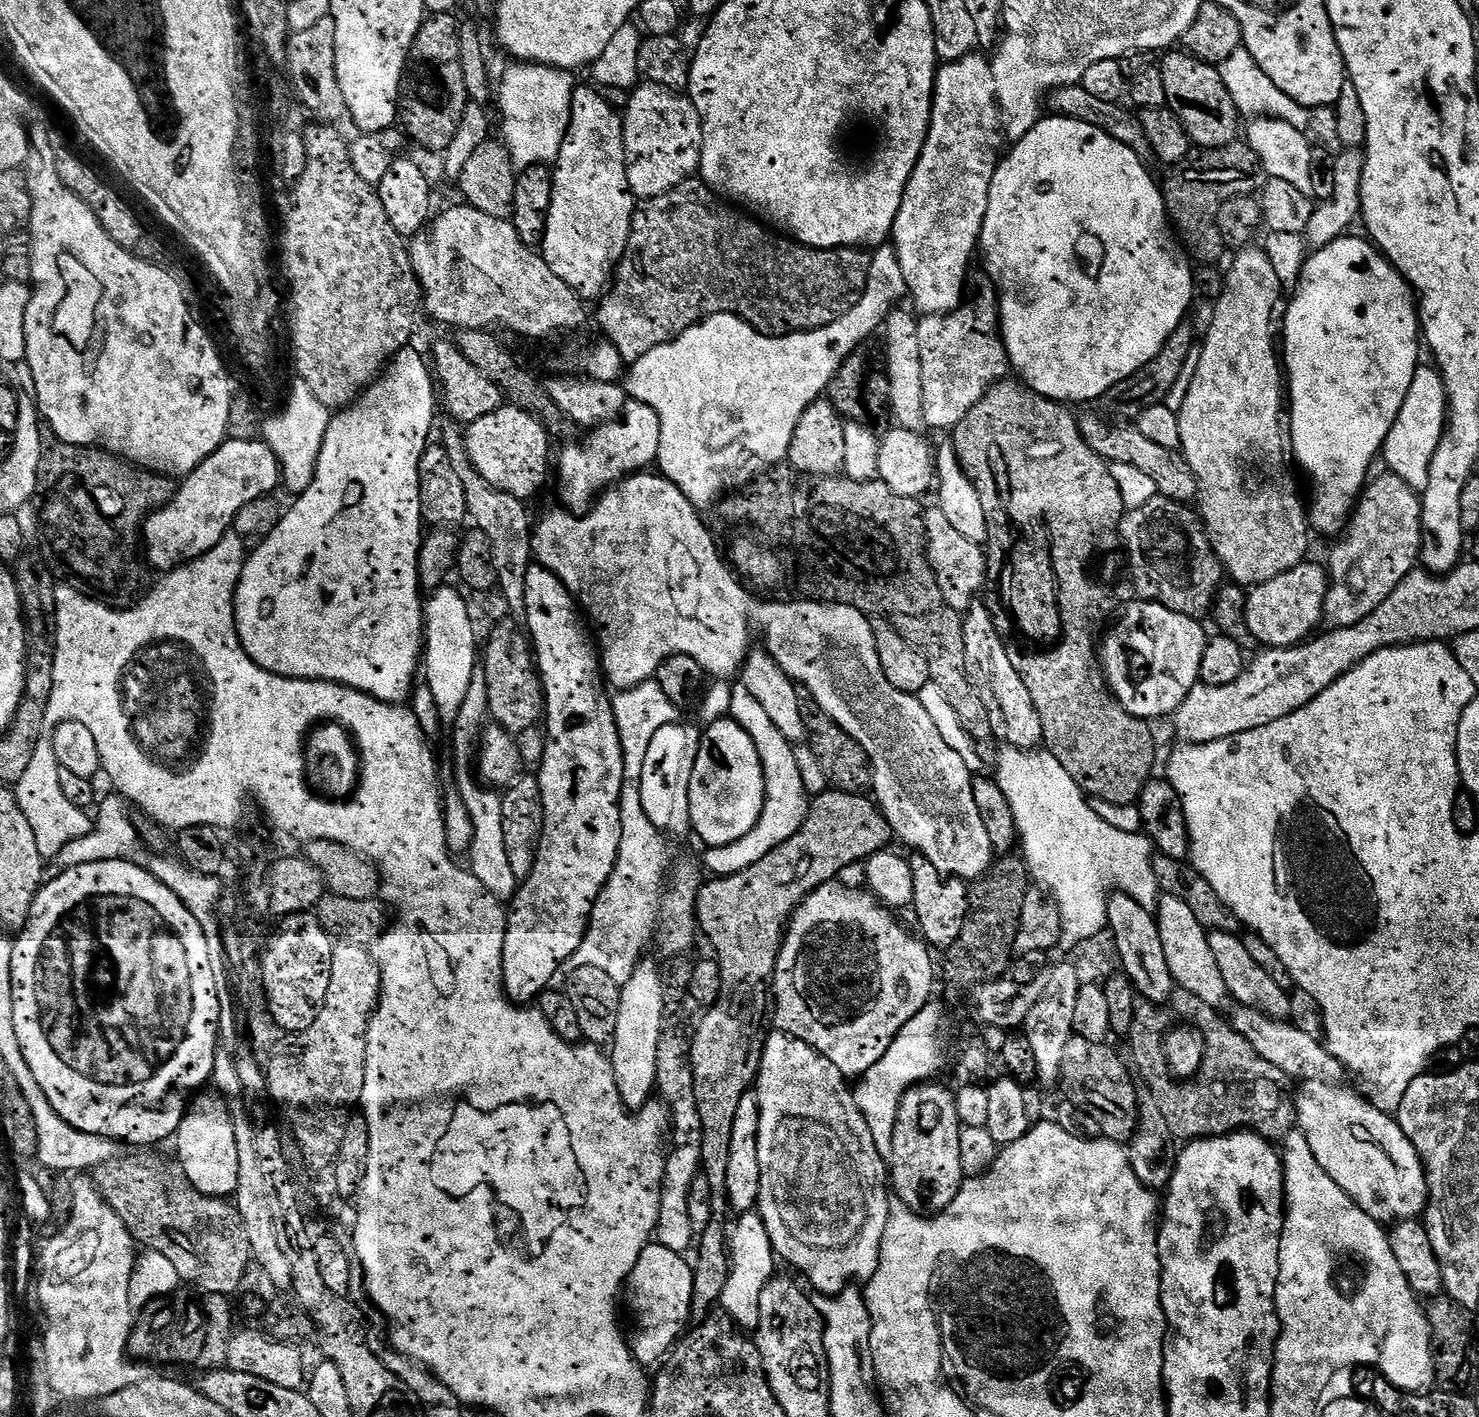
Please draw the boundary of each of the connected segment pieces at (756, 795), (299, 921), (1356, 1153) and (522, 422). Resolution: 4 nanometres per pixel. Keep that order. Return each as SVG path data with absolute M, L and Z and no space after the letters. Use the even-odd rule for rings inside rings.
M725 718L716 720L707 729L703 729L698 746L698 758L694 762L694 774L690 778L690 818L692 819L692 832L705 840L708 848L726 846L730 842L738 842L758 822L764 805L765 782L762 764L758 758L758 750L742 730L737 720Z
M315 911L295 912L279 921L266 946L260 954L260 982L267 998L267 1004L275 1027L284 1034L305 1032L320 1017L322 1006L326 1002L326 990L330 990L330 966L332 965L332 936L320 925Z
M1321 1080L1303 1081L1295 1089L1296 1122L1299 1131L1306 1134L1318 1166L1346 1190L1346 1194L1360 1209L1381 1222L1416 1220L1428 1207L1428 1183L1424 1177L1424 1167L1420 1156L1414 1150L1410 1138L1400 1128L1400 1121L1389 1113L1378 1110L1359 1091L1351 1092L1343 1083L1327 1084Z
M502 406L486 418L467 425L464 445L468 460L478 470L478 474L500 492L528 502L544 484L548 472L548 444L550 437L536 417L526 410Z

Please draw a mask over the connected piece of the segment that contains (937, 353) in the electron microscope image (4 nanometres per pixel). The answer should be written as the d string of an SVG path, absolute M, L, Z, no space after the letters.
M991 283L971 293L970 299L945 316L924 316L918 326L918 346L922 357L922 418L932 428L951 430L970 414L983 396L1009 375L1010 365L1004 337L1000 335L1000 298Z

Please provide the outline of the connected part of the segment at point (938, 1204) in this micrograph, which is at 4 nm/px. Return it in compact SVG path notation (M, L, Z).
M937 1082L917 1084L908 1089L898 1106L894 1138L890 1149L890 1188L895 1199L914 1212L935 1214L944 1211L954 1202L966 1177L962 1170L962 1157L958 1150L961 1122L956 1110L956 1097Z

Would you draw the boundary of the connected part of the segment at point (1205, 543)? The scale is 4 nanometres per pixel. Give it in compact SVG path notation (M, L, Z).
M1157 495L1140 509L1129 511L1119 521L1119 528L1128 551L1126 568L1132 571L1132 584L1139 599L1151 600L1166 606L1166 610L1174 610L1174 614L1193 618L1204 618L1211 613L1226 573L1204 533L1203 520L1191 507Z

